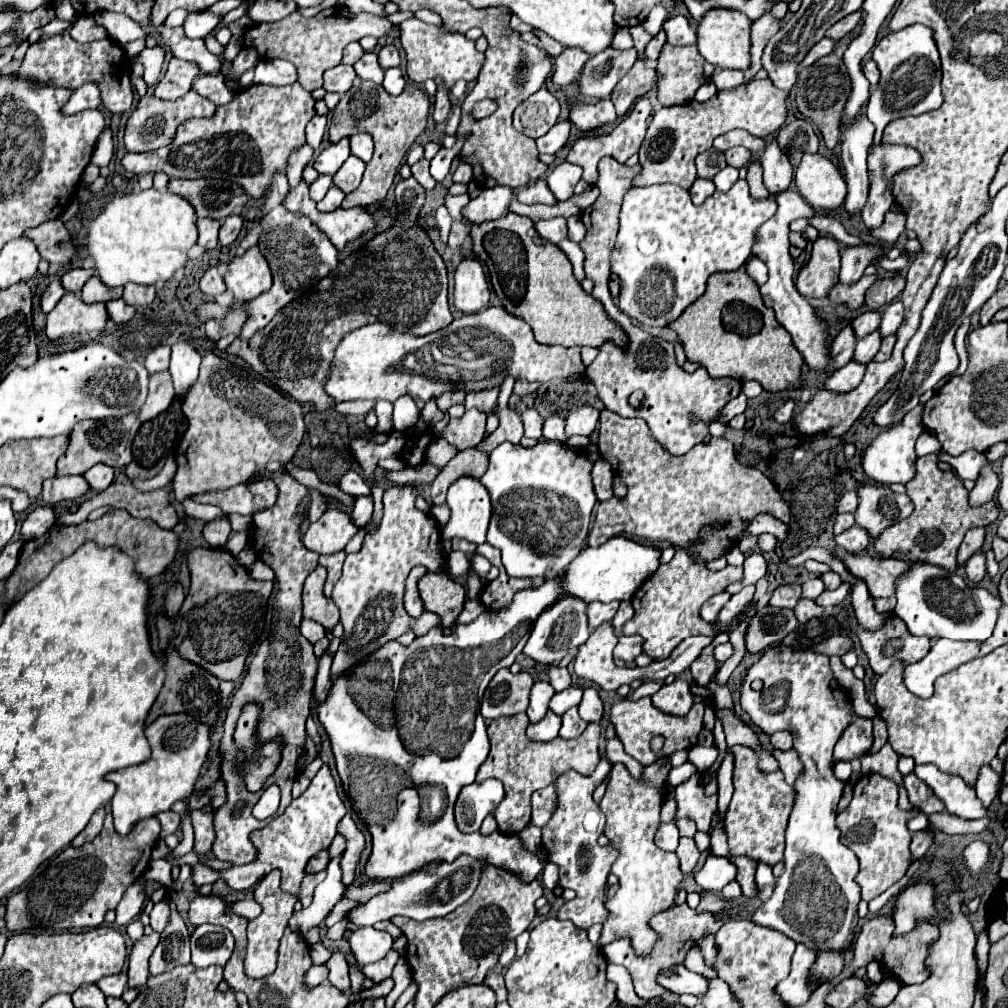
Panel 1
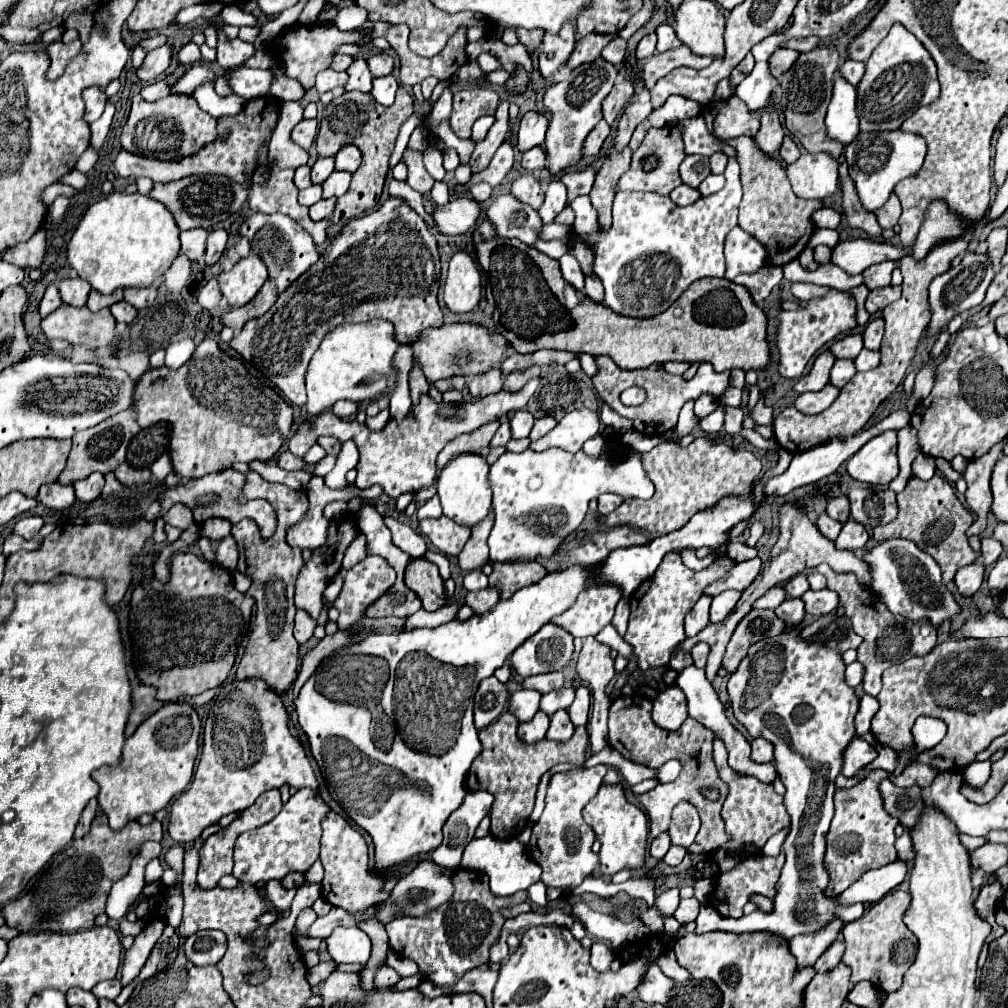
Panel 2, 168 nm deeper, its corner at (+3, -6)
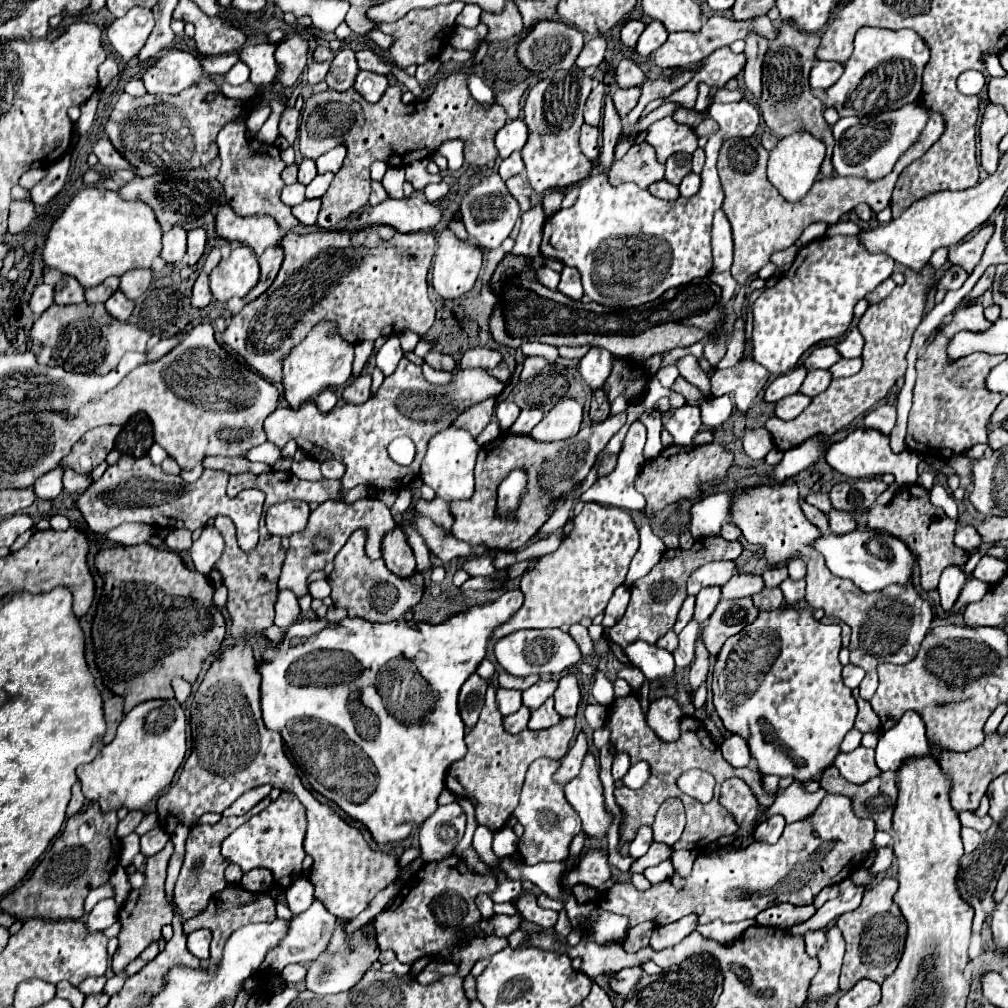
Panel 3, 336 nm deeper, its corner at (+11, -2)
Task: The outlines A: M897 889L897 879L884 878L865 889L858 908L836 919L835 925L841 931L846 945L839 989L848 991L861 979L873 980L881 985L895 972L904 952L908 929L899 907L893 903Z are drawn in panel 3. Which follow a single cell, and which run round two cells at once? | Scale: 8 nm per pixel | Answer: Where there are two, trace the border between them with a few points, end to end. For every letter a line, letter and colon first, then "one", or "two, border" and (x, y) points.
A: one

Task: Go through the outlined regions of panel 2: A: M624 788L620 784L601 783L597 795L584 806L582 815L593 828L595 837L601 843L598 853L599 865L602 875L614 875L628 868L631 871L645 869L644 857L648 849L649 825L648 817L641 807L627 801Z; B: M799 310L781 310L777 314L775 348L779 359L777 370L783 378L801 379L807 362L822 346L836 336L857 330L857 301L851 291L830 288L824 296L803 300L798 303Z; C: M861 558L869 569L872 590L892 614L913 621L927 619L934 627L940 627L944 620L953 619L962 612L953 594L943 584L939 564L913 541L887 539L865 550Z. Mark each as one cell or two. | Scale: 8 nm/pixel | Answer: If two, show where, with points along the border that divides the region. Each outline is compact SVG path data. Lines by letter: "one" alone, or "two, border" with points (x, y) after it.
A: one
B: one
C: one

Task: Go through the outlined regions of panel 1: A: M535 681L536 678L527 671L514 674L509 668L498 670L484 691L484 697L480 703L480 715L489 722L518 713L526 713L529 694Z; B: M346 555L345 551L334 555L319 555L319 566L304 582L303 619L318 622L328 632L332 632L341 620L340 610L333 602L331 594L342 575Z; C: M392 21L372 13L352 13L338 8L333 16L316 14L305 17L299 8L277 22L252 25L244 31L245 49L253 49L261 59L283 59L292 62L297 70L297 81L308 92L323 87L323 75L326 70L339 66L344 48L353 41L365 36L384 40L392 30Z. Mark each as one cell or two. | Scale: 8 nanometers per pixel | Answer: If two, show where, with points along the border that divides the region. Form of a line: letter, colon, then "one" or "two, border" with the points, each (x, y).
A: one
B: two, border (319, 565), (326, 570), (322, 588), (323, 592), (330, 597)
C: one

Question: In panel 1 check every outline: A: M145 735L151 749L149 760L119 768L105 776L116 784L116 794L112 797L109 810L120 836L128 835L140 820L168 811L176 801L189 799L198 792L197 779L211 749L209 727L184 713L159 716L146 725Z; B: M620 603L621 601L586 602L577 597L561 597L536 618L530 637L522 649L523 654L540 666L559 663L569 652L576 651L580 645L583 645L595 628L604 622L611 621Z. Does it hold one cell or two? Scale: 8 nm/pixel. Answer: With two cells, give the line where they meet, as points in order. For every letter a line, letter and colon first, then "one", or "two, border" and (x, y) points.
A: one
B: two, border (589, 602), (586, 614), (588, 625), (593, 630)

